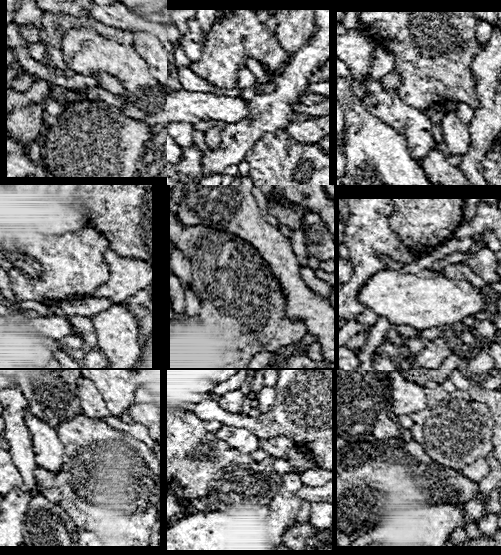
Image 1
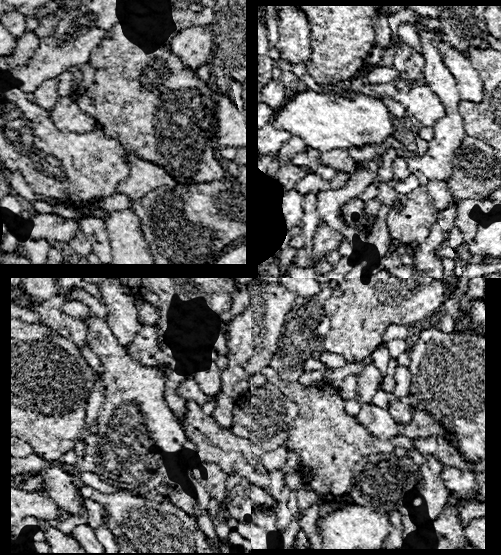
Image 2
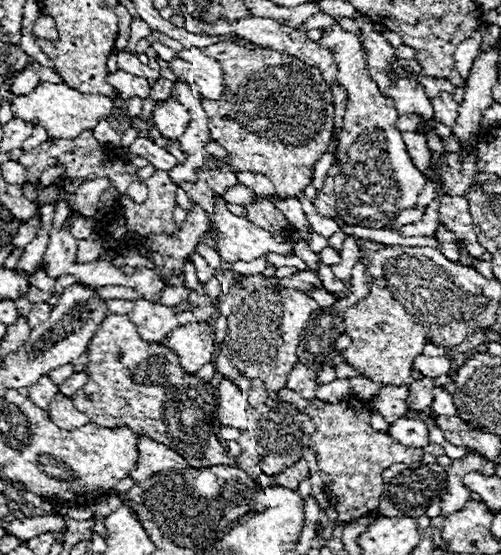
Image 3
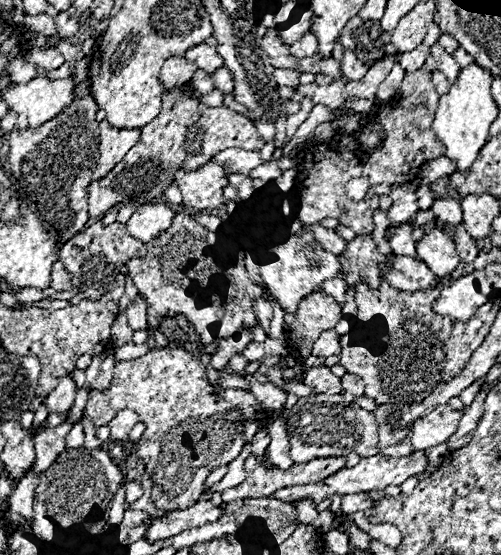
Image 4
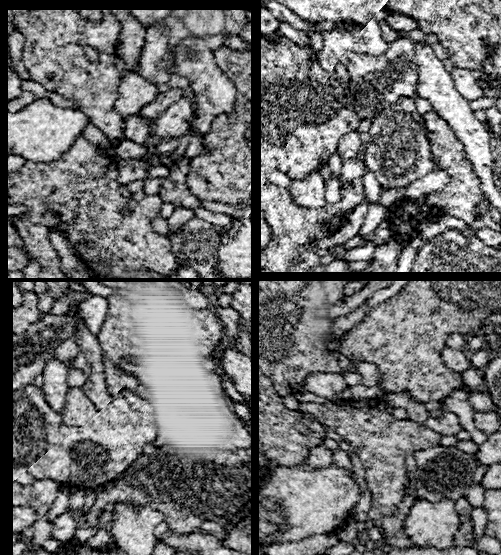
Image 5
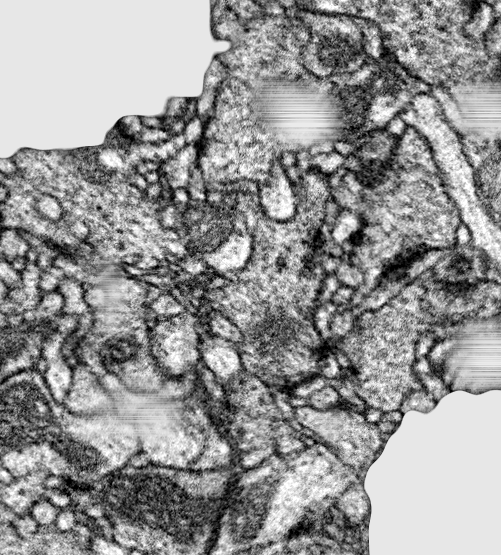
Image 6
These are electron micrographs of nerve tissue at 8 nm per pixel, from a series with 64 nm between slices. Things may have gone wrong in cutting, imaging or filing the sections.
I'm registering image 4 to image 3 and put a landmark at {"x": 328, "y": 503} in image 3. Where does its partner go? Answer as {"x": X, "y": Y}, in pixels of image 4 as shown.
{"x": 22, "y": 304}

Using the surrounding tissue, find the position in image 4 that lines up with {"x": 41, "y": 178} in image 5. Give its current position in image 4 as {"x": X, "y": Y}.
{"x": 419, "y": 105}

